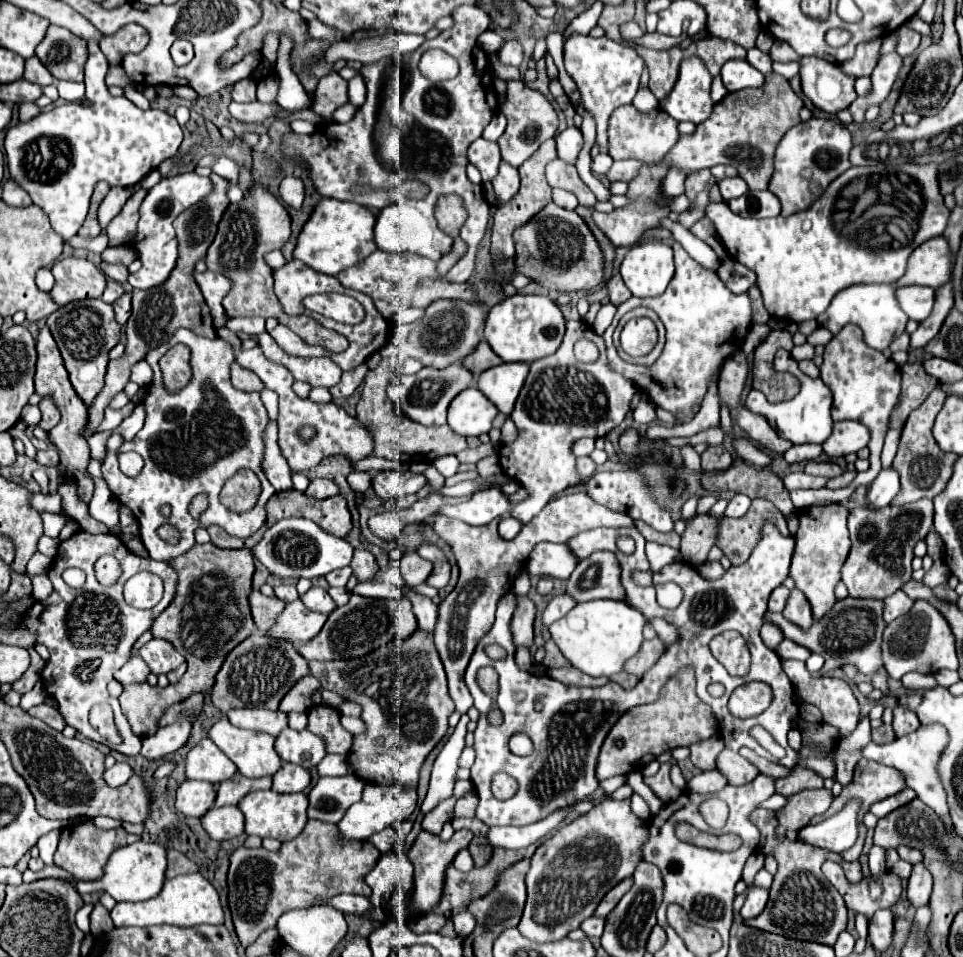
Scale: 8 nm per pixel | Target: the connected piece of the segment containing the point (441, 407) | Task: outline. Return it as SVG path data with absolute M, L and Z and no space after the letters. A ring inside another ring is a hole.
M454 363L454 367L448 367L446 371L430 371L430 369L420 369L414 375L408 377L394 377L386 393L390 401L394 403L394 413L402 415L414 423L420 423L424 427L440 427L446 423L446 409L450 401L464 389L474 385L474 377L470 371L462 367L462 363Z

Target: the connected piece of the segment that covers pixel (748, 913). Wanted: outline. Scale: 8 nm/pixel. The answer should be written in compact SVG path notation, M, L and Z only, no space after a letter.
M750 889L746 901L744 901L744 907L740 911L740 915L744 919L752 919L752 917L758 917L764 907L766 907L766 901L769 899L768 889Z

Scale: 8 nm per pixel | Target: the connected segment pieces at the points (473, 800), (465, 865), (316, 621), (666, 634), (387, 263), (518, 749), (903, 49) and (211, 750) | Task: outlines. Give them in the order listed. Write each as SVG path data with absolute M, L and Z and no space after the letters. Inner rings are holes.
M468 793L464 799L458 799L454 805L454 817L474 817L478 805L478 797L474 793Z
M462 849L462 851L456 855L454 867L456 867L458 871L462 871L462 873L468 873L468 871L474 869L474 861L472 861L472 855L470 855L468 849Z
M296 599L284 607L284 611L276 617L276 623L264 635L290 641L292 645L306 643L314 635L318 635L318 631L322 629L326 619L328 619L326 615L306 611L302 601Z
M650 619L648 623L654 627L656 635L658 635L666 645L670 645L670 643L674 643L674 639L678 639L678 633L674 631L674 627L670 627L670 623L666 623L664 619Z
M376 249L372 255L368 255L360 263L356 263L356 265L344 269L342 273L338 273L336 279L350 289L356 289L356 291L362 291L362 293L370 295L376 309L388 319L400 307L406 305L404 297L408 297L408 293L412 293L412 289L416 287L420 277L438 277L436 263L430 261L430 259L418 257L418 255L394 255L394 253L384 253L384 251Z
M516 733L516 735L510 737L510 751L514 755L518 755L518 757L528 757L528 755L532 755L534 745L532 745L532 741L530 741L528 735Z
M902 25L902 27L898 27L896 35L898 35L896 53L898 53L900 57L912 55L912 53L918 49L918 45L920 45L920 33L916 33L914 29L910 29L910 27Z
M202 739L186 755L186 779L202 779L210 783L220 783L236 773L234 763L214 747L210 739Z

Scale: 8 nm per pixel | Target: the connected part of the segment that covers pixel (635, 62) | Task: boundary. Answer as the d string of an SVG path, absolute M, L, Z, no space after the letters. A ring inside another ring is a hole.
M572 33L564 41L564 67L566 67L568 75L578 83L584 107L594 115L596 125L598 125L596 143L600 145L602 151L606 151L608 119L610 119L612 111L618 109L620 105L632 103L632 99L638 91L638 85L640 85L644 61L636 53L636 49L620 45L608 37L594 39L590 35Z

